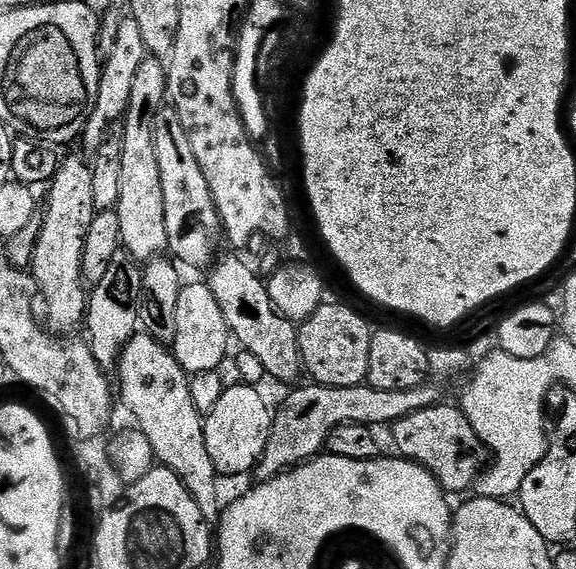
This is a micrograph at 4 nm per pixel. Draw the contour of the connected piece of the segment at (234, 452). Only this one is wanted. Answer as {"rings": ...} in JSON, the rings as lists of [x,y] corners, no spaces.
{"rings":[[[255,385],[229,387],[224,390],[221,401],[217,401],[217,406],[203,420],[205,445],[209,449],[209,458],[212,459],[215,470],[220,476],[243,475],[246,471],[247,474],[254,472],[259,465],[259,459],[265,453],[265,445],[269,445],[272,418],[272,408],[261,401]]]}

